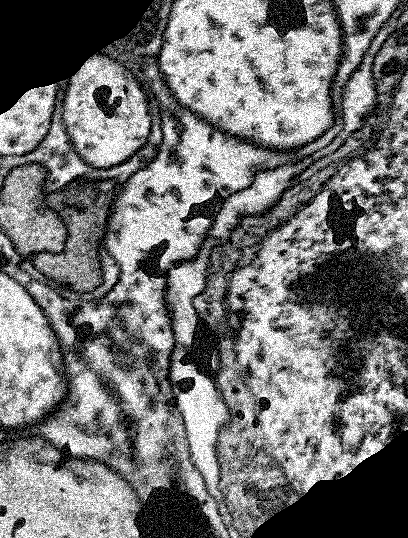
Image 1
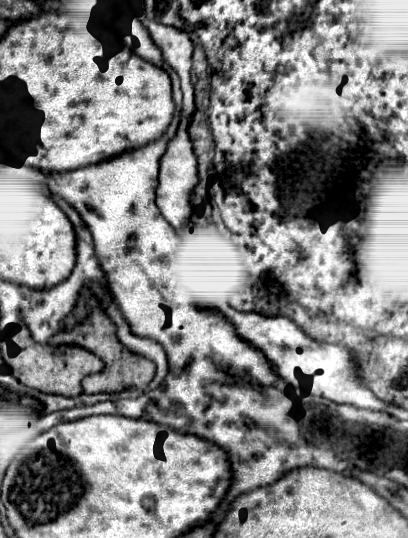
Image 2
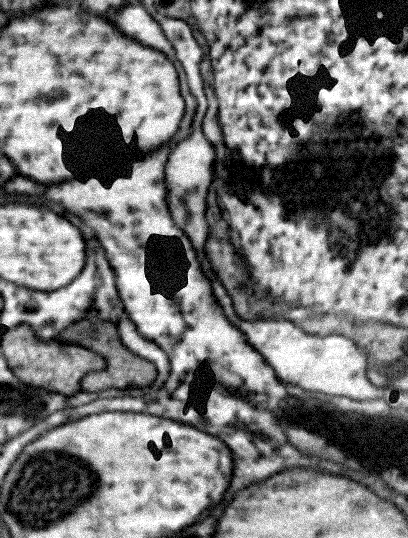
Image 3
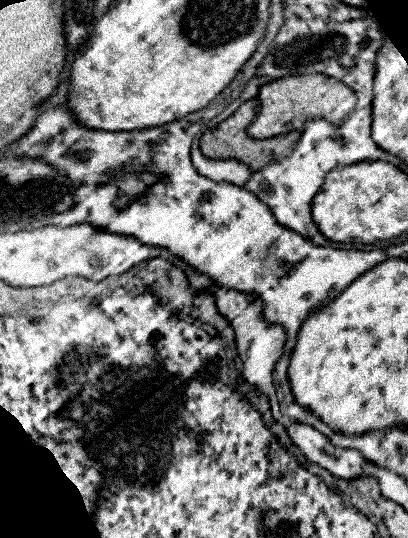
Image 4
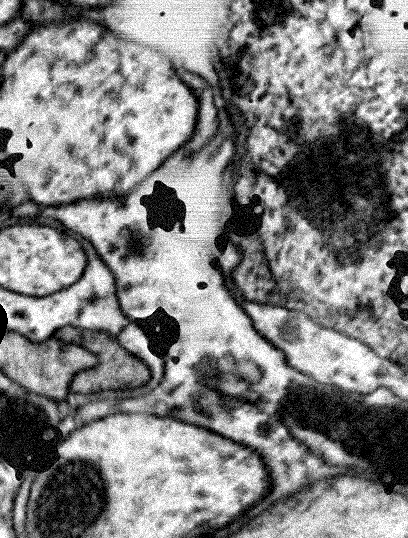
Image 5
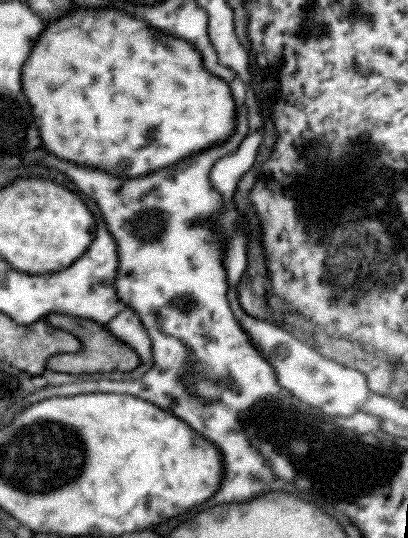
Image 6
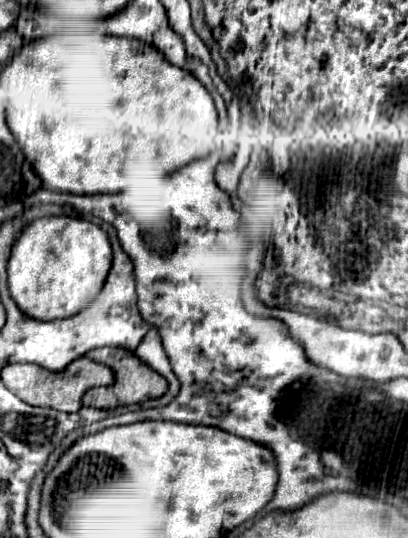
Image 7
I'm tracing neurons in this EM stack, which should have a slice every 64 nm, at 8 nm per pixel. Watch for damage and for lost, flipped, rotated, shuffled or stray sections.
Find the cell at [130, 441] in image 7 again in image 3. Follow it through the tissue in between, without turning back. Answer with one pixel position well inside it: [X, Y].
[104, 488]

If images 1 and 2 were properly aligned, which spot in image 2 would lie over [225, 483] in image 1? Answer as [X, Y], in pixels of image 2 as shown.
[375, 397]

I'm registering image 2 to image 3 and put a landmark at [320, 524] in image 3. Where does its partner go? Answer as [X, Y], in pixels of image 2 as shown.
[329, 528]

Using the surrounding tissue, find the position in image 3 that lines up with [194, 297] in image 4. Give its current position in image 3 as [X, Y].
[228, 259]

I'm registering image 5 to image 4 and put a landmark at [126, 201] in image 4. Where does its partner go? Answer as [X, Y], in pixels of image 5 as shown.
[247, 368]

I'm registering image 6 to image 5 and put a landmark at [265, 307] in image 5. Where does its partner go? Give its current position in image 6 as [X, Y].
[257, 326]

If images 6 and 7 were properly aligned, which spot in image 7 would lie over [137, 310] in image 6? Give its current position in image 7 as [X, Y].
[159, 328]

